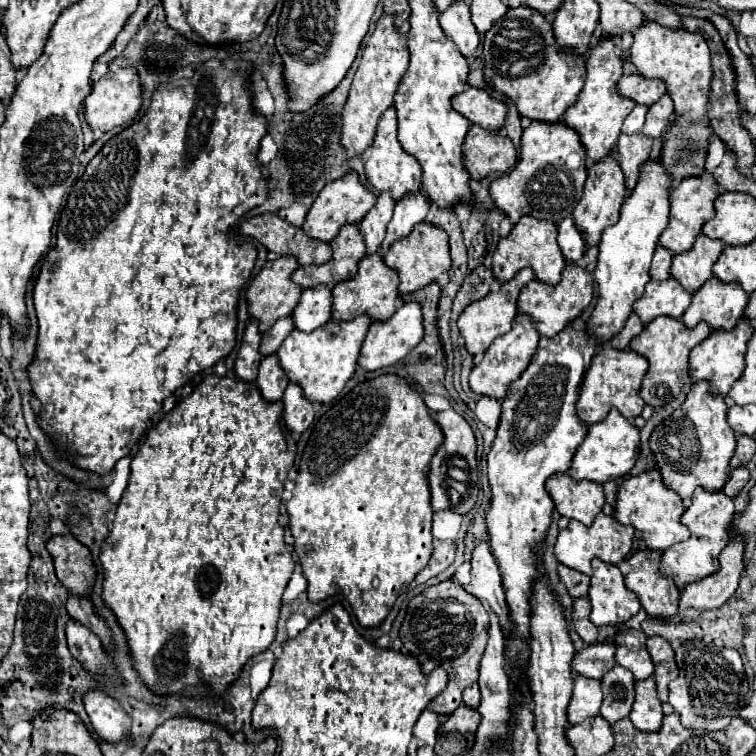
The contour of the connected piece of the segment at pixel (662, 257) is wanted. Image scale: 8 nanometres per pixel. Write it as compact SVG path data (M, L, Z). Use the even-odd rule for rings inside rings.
M657 246L655 250L655 256L651 260L651 278L653 280L667 280L671 274L669 274L669 266L671 266L671 252L667 252L667 248L663 246Z

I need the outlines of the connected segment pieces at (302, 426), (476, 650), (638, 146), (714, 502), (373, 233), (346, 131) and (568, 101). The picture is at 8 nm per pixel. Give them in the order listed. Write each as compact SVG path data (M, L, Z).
M289 384L283 394L283 420L285 428L291 434L303 434L315 418L315 410L309 402L303 402L303 394L299 388Z
M445 580L417 594L409 602L399 636L409 654L417 658L423 672L431 672L437 666L441 666L447 672L449 682L445 690L427 706L427 710L441 716L449 716L461 704L463 690L477 682L479 662L487 644L485 606L475 596L465 592L463 586L457 586L453 580Z
M643 134L619 136L617 144L617 162L625 174L625 186L633 190L639 182L639 168L649 160L653 148L653 140Z
M703 488L695 490L691 506L681 516L681 524L689 528L689 540L669 546L661 552L661 566L659 572L675 582L677 588L685 588L687 584L699 582L719 570L717 556L719 552L731 542L731 528L733 528L733 500L723 492L707 492Z
M379 194L377 204L359 222L359 232L367 246L367 254L375 254L379 244L383 242L383 234L387 230L387 222L391 220L393 206L395 202L391 202L391 194Z
M381 16L375 32L371 34L371 38L361 54L361 62L355 72L347 104L343 108L339 142L345 150L345 156L343 156L345 160L351 160L351 158L363 154L371 146L379 118L383 116L383 112L387 108L393 106L393 96L395 96L397 84L401 82L401 78L407 70L407 62L409 62L409 54L405 48L405 34L399 34L399 30L395 30L391 16Z
M519 6L507 10L483 38L485 82L505 94L519 110L519 116L555 124L563 112L577 102L585 84L585 62L581 56L561 52L553 38L553 28L537 10Z

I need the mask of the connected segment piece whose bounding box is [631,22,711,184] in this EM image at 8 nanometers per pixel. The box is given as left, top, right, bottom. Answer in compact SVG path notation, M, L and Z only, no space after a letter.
M643 22L631 44L631 64L637 68L639 76L663 80L667 94L675 104L675 126L665 134L665 142L659 154L659 160L671 180L677 184L683 178L705 174L707 146L711 138L707 122L711 56L707 42L703 42L699 34L691 34L687 30L667 30L665 26L655 26L655 22Z

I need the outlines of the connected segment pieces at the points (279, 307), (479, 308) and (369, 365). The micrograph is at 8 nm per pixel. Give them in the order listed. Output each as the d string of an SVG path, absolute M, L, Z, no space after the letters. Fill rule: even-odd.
M275 258L263 266L263 270L253 278L251 286L245 292L247 306L251 318L259 320L259 332L265 334L277 318L281 316L291 316L291 310L297 306L301 290L291 282L291 274L295 270L295 258Z
M523 268L523 270L519 270L519 272L513 276L513 280L505 282L497 292L487 294L485 298L469 304L469 306L463 310L463 314L461 314L459 320L457 320L457 328L459 328L459 334L461 334L463 340L465 340L465 348L467 348L467 352L469 352L471 356L483 354L497 336L501 336L501 334L505 334L505 332L511 330L511 322L513 322L513 318L517 316L517 310L515 310L517 296L519 296L521 288L523 288L525 284L529 284L533 278L535 278L535 276L533 276L533 270L531 270L531 268Z
M417 302L403 304L389 320L373 322L369 326L365 342L363 342L359 358L357 358L357 366L363 368L365 372L373 372L373 370L379 370L379 368L385 368L385 366L393 366L399 360L403 360L419 344L419 338L423 338L421 308L419 308Z

